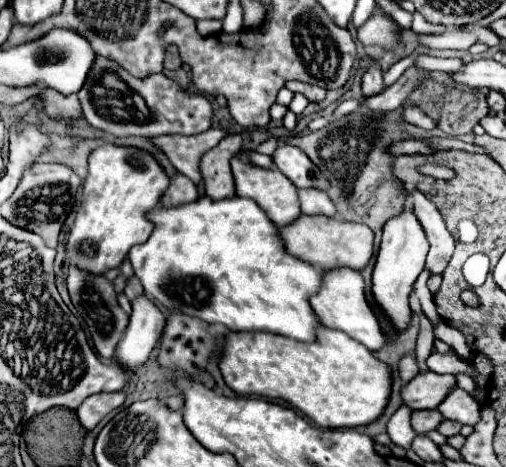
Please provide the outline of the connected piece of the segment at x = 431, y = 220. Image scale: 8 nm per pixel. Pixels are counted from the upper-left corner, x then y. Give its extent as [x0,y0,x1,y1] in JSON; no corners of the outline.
[403,189,455,275]

